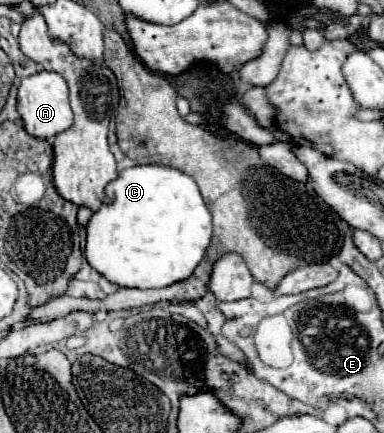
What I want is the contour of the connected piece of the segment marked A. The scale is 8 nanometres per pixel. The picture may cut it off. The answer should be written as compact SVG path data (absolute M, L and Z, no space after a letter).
M47 70L23 78L17 92L17 112L23 118L25 130L35 138L49 138L67 130L73 124L73 112L69 108L69 88L65 78Z

